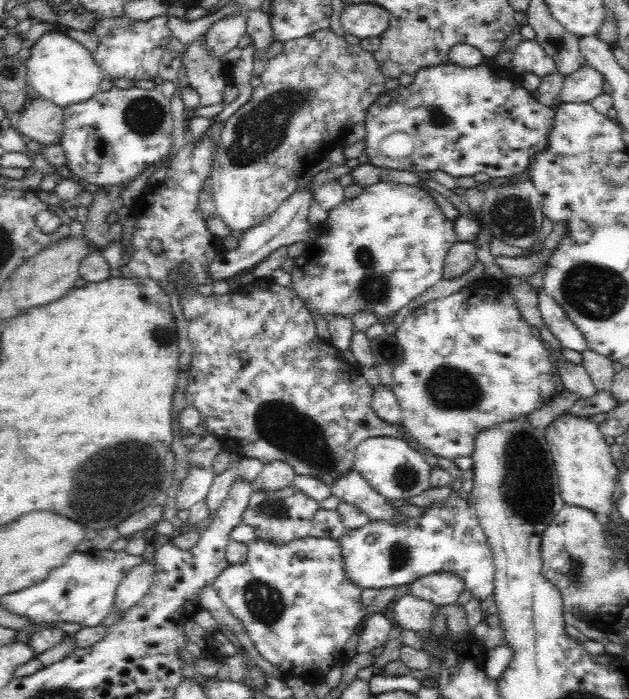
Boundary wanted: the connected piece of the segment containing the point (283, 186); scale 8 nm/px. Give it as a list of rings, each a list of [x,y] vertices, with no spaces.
[[[332,29],[318,30],[305,38],[298,38],[297,40],[284,43],[284,50],[280,54],[271,59],[265,60],[264,71],[259,76],[261,84],[252,89],[250,100],[246,104],[242,104],[228,120],[223,122],[222,130],[220,132],[220,141],[216,156],[213,160],[212,172],[210,177],[213,182],[213,199],[215,201],[218,216],[229,226],[236,235],[240,232],[248,230],[253,226],[262,224],[269,216],[272,216],[279,206],[282,206],[284,200],[288,200],[296,188],[298,188],[298,180],[308,172],[310,166],[316,165],[327,153],[334,148],[341,146],[346,137],[352,132],[356,124],[363,124],[365,121],[366,112],[370,108],[370,104],[381,96],[384,92],[384,74],[378,65],[378,61],[374,58],[373,53],[363,50],[359,44],[348,44],[344,38],[336,35]]]

